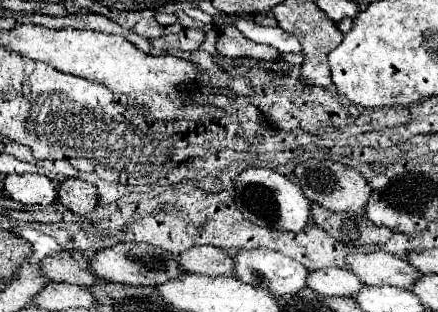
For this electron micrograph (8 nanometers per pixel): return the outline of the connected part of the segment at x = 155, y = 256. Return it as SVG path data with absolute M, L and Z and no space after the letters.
M115 243L111 247L99 249L95 257L89 259L89 269L99 279L123 285L157 285L175 279L181 273L173 253L153 247L149 243Z

